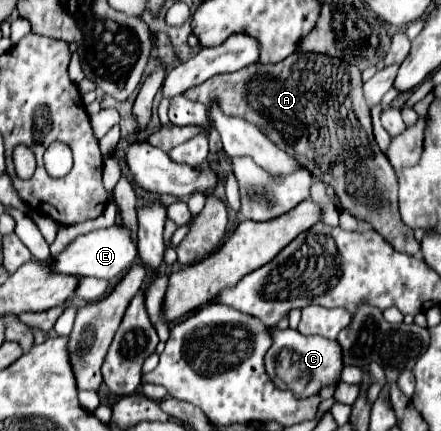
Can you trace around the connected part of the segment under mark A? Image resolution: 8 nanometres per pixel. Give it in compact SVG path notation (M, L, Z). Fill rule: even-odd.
M293 53L275 65L253 63L235 73L215 75L187 89L183 95L207 107L217 99L225 113L253 121L285 153L305 165L313 177L331 185L343 207L357 221L369 223L395 251L407 255L419 253L413 229L401 221L397 175L373 137L369 105L363 97L363 81L357 65L321 53Z

